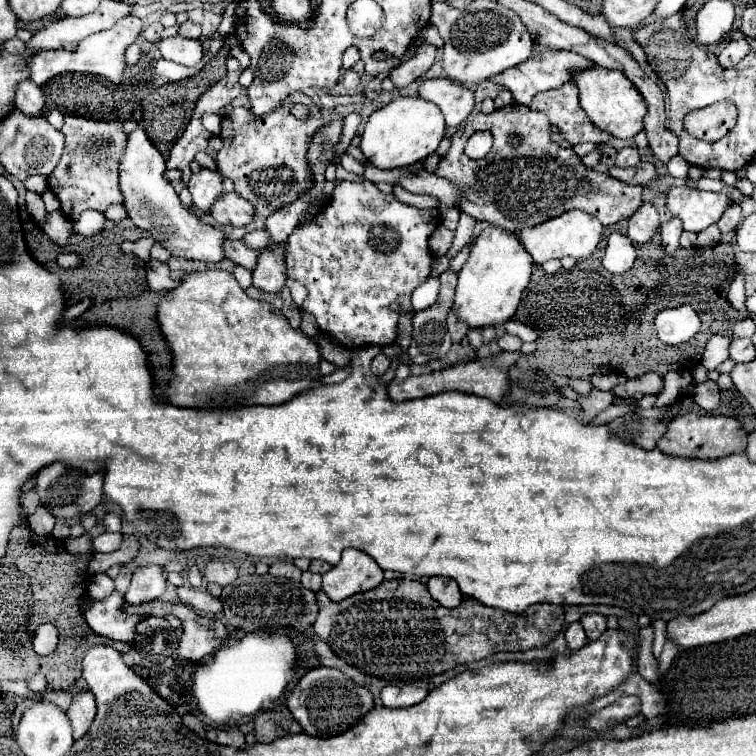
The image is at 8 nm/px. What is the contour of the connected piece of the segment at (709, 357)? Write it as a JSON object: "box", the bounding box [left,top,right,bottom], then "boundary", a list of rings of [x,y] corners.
{"box":[702,336,730,370],"boundary":[[[712,336],[706,342],[706,350],[702,356],[702,366],[706,370],[716,370],[724,360],[728,360],[728,348],[730,348],[730,338],[724,336]]]}

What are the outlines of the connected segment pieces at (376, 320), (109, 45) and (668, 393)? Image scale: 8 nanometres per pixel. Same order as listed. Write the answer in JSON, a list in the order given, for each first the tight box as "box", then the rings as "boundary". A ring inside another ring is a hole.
[{"box":[286,182,440,348],"boundary":[[[342,182],[334,188],[334,192],[330,194],[328,202],[320,208],[320,212],[312,218],[310,224],[302,224],[302,226],[296,226],[294,232],[290,234],[288,242],[286,242],[286,266],[288,266],[288,278],[290,280],[298,280],[302,282],[306,288],[308,288],[308,298],[304,300],[302,304],[302,310],[310,312],[314,318],[316,318],[316,324],[318,328],[328,334],[330,338],[334,338],[340,346],[344,348],[360,348],[360,346],[366,346],[366,344],[380,344],[380,346],[386,346],[386,344],[392,344],[398,336],[398,318],[400,318],[400,312],[394,312],[392,310],[392,304],[398,302],[402,306],[402,312],[408,312],[412,306],[410,306],[410,296],[414,292],[414,288],[418,288],[428,276],[430,276],[430,264],[432,264],[432,254],[428,250],[428,238],[430,234],[440,226],[440,214],[436,208],[432,210],[418,210],[410,204],[404,204],[400,202],[396,196],[392,194],[384,194],[380,192],[372,182]]]},{"box":[30,16,142,86],"boundary":[[[124,16],[116,26],[104,32],[96,32],[88,38],[84,38],[76,50],[48,50],[48,52],[38,52],[30,58],[30,68],[32,68],[32,82],[36,86],[46,84],[54,76],[66,74],[66,72],[82,72],[82,74],[98,74],[106,76],[108,80],[120,84],[122,82],[122,72],[124,72],[124,50],[128,44],[136,40],[136,36],[142,30],[142,22],[136,16]]]},{"box":[654,372,692,408],"boundary":[[[668,372],[664,376],[664,390],[658,394],[656,402],[654,402],[654,408],[662,408],[666,404],[672,404],[678,396],[680,396],[680,390],[688,388],[692,384],[692,376],[688,372]]]}]

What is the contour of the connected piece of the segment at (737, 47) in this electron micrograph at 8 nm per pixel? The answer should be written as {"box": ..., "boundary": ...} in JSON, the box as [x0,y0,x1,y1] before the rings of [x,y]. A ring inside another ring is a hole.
{"box":[718,38,750,68],"boundary":[[[740,38],[740,40],[730,40],[730,42],[726,44],[726,48],[720,52],[718,62],[720,62],[724,68],[734,68],[734,66],[748,54],[748,50],[750,50],[750,44],[748,44],[744,38]]]}

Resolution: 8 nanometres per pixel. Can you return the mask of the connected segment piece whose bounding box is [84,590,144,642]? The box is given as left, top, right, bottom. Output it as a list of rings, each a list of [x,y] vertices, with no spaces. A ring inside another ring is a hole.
[[[116,590],[106,596],[106,600],[94,600],[84,614],[90,630],[110,640],[132,642],[136,638],[136,626],[140,620],[144,620],[144,616],[126,614],[122,610],[124,604],[124,596]]]

